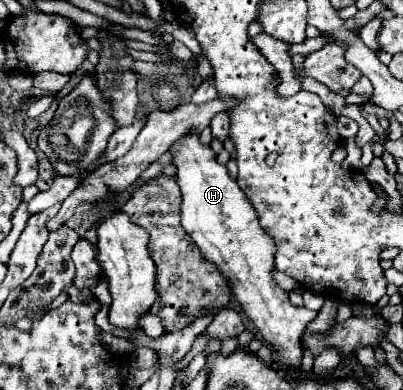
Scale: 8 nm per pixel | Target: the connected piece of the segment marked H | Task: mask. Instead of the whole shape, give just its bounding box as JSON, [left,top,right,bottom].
[171,133,315,365]

